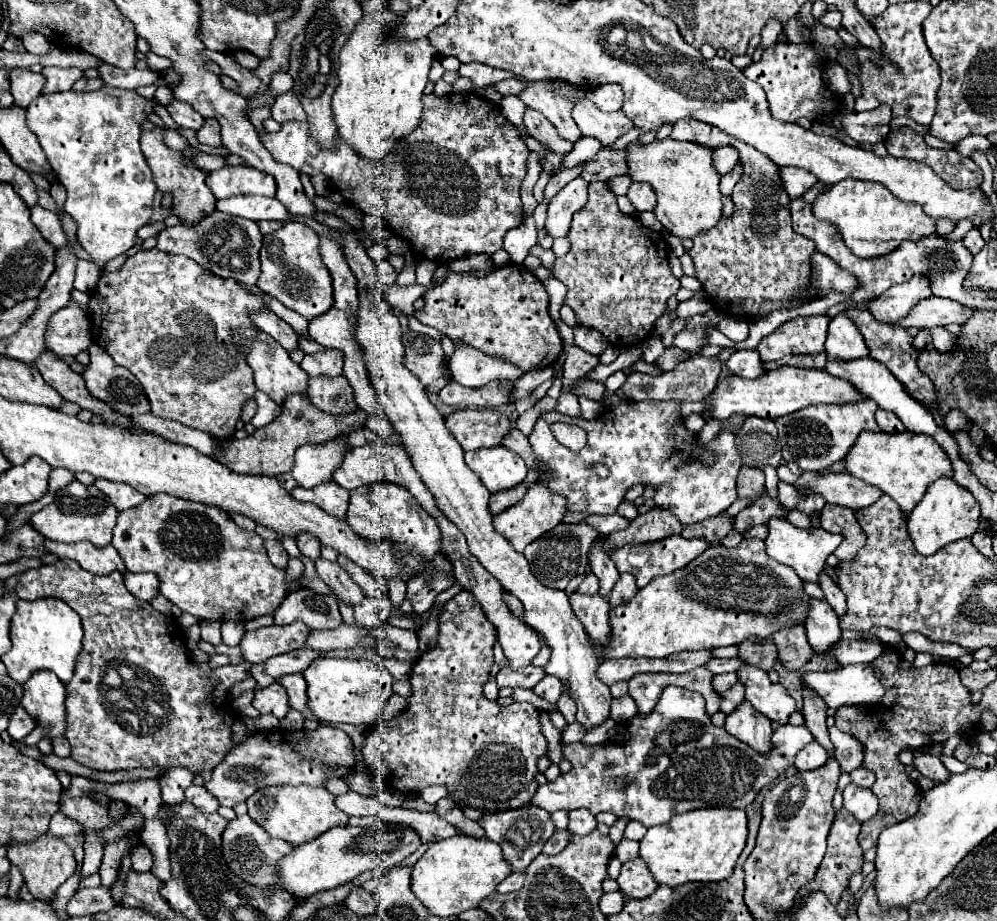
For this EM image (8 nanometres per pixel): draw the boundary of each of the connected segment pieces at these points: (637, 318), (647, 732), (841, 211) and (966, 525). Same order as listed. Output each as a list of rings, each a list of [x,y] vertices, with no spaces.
[[[603,182],[589,184],[589,202],[585,208],[573,214],[569,230],[571,250],[555,260],[555,276],[567,286],[565,304],[573,308],[577,324],[601,332],[613,348],[625,348],[645,340],[655,326],[655,320],[663,314],[669,296],[679,290],[679,280],[671,274],[667,262],[667,244],[663,236],[655,230],[645,228],[637,216],[623,214],[617,208],[615,194]]]
[[[667,686],[653,708],[651,714],[637,714],[627,722],[629,740],[623,744],[605,742],[605,746],[595,744],[587,746],[583,742],[575,744],[563,744],[563,758],[573,764],[573,768],[567,774],[559,774],[555,782],[547,782],[539,786],[537,794],[533,796],[533,804],[547,810],[575,810],[575,808],[587,808],[593,816],[601,812],[613,812],[617,818],[629,818],[637,820],[641,824],[657,826],[671,820],[673,814],[697,810],[697,808],[711,808],[711,806],[723,806],[723,808],[747,808],[757,792],[777,780],[789,766],[793,766],[797,752],[813,742],[811,732],[805,726],[781,726],[773,732],[773,750],[769,754],[757,754],[751,746],[745,746],[745,742],[739,742],[733,738],[723,726],[715,726],[711,722],[711,716],[705,710],[705,698],[697,692],[679,688],[679,686]]]
[[[845,180],[837,182],[837,186],[825,188],[813,202],[813,216],[825,222],[831,222],[837,226],[837,232],[843,236],[847,248],[859,256],[859,258],[875,258],[875,256],[885,256],[891,250],[895,250],[903,240],[919,240],[921,236],[935,234],[935,220],[929,218],[921,206],[917,204],[907,204],[901,202],[897,196],[893,196],[885,186],[873,184],[873,182],[861,182],[861,180]]]
[[[939,478],[929,486],[927,494],[923,500],[913,508],[907,520],[907,532],[913,538],[915,548],[919,554],[935,554],[939,548],[945,544],[959,540],[959,538],[969,538],[973,532],[979,528],[979,506],[973,494],[965,490],[963,486],[957,486],[953,478]]]

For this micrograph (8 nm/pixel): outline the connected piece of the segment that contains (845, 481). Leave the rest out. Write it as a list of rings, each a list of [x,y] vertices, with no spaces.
[[[807,470],[803,476],[797,478],[793,484],[797,490],[803,490],[811,496],[823,496],[829,504],[847,506],[851,510],[859,510],[877,502],[883,492],[863,480],[857,480],[845,472],[827,472],[827,474],[813,474]]]

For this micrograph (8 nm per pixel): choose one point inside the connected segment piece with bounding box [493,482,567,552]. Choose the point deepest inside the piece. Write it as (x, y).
(540, 511)

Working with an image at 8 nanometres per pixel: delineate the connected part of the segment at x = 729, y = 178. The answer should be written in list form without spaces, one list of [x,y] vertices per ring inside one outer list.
[[[737,164],[729,174],[725,174],[725,176],[721,178],[721,192],[723,192],[723,194],[731,194],[733,186],[739,182],[741,174],[743,174],[743,166]]]

